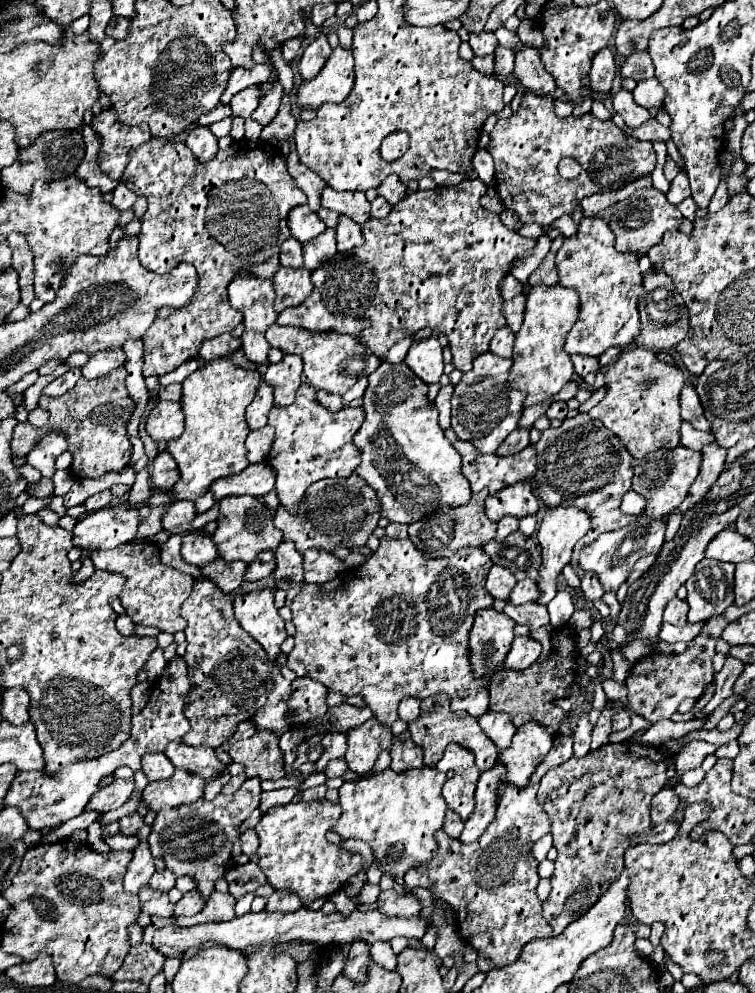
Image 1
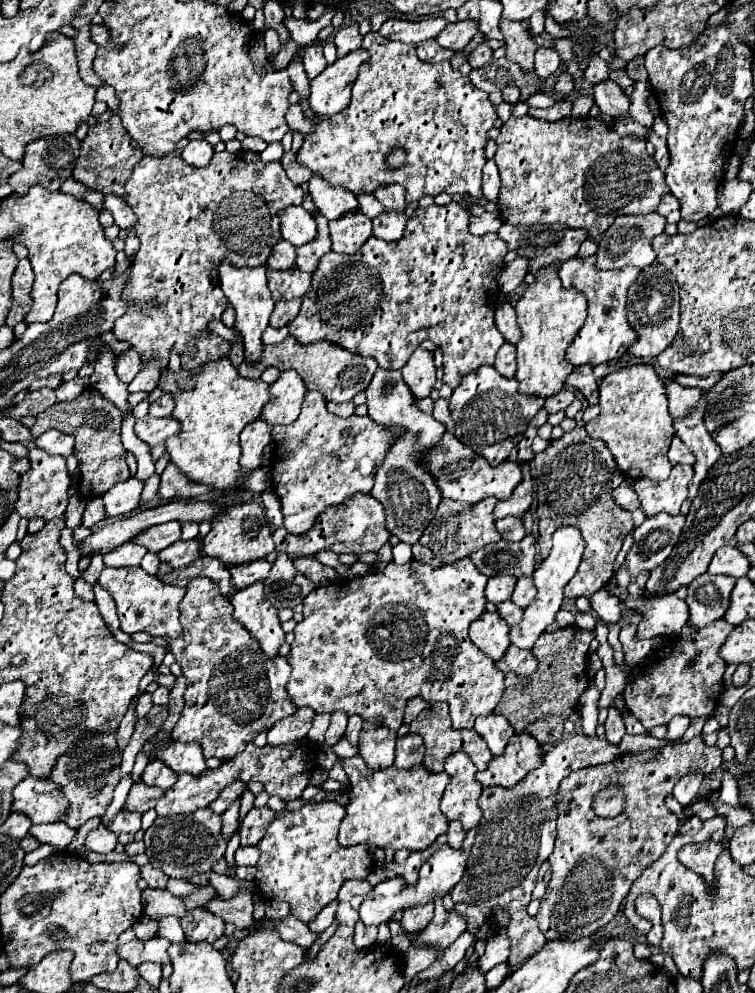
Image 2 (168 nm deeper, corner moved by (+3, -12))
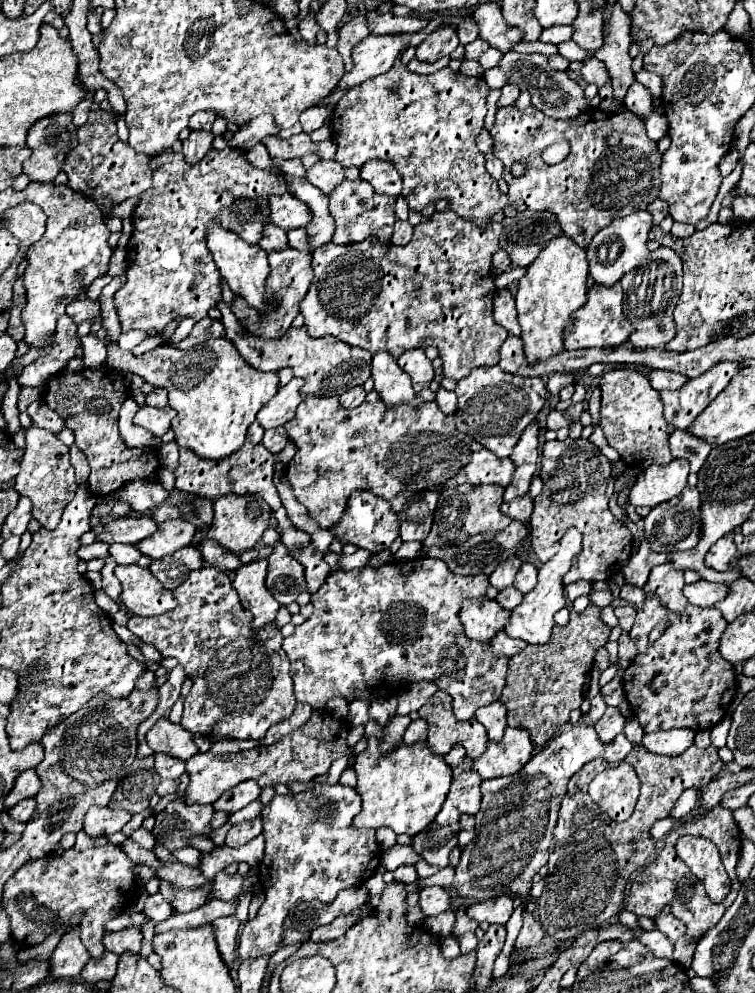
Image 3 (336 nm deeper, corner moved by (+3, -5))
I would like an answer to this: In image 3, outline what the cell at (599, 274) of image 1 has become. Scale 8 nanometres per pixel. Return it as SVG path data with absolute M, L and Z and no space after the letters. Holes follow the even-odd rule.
M616 282L614 286L594 284L588 288L586 304L574 314L574 324L566 330L564 346L566 350L580 350L580 348L614 348L622 346L632 334L632 324L624 318L622 312L622 284Z

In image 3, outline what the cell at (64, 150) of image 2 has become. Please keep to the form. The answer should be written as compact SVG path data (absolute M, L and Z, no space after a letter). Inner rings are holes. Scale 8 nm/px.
M56 114L38 120L29 129L26 144L30 146L32 156L24 162L22 172L34 182L54 182L56 174L62 170L62 162L76 146L76 126L72 124L72 114Z

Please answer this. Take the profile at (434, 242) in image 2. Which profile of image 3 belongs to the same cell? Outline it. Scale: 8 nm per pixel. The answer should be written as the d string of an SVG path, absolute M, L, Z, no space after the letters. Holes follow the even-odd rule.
M436 210L432 216L422 218L422 222L418 226L414 226L414 238L406 244L406 246L384 246L378 242L378 238L366 238L366 242L358 242L358 244L350 244L350 246L338 246L328 242L326 246L320 246L318 250L312 252L312 268L314 268L314 280L312 286L306 294L306 298L300 302L300 314L306 320L306 332L312 334L312 338L320 338L320 336L336 336L338 340L350 344L350 346L358 346L364 348L372 354L388 350L394 358L398 358L404 350L408 348L426 348L426 346L436 346L440 352L440 358L446 366L446 378L452 380L460 380L464 376L468 376L474 368L478 366L494 366L498 364L498 350L502 346L502 342L508 338L508 332L498 326L492 318L492 298L496 294L496 286L494 286L494 274L492 274L492 256L498 252L500 238L502 232L502 224L500 222L492 222L486 228L474 228L474 224L470 224L464 218L458 218L454 214L454 210Z

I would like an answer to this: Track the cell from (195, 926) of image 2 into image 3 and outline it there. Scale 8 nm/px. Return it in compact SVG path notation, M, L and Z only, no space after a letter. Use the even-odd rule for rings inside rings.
M222 916L210 924L214 928L214 938L216 938L220 954L224 956L224 962L232 964L236 960L234 948L236 948L236 934L238 934L240 922L236 920L236 916Z

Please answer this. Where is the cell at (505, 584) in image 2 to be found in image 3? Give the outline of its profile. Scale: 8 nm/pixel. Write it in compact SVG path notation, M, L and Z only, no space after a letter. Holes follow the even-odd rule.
M508 558L506 562L502 562L492 574L490 574L490 584L496 588L496 590L504 590L504 588L508 588L508 586L512 586L512 582L514 582L514 576L516 576L516 572L518 572L518 568L520 568L520 558Z

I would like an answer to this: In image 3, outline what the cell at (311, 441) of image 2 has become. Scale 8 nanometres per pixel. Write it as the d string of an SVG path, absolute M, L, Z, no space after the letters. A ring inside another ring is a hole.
M306 396L298 406L296 416L286 422L284 428L288 438L296 444L296 454L286 466L286 480L290 482L296 500L308 508L308 514L320 528L330 528L340 520L346 500L354 490L372 490L374 494L390 500L402 490L440 492L460 484L508 486L514 476L514 464L508 458L500 460L470 436L460 436L454 416L444 414L436 402L422 402L418 398L410 404L388 410L382 402L364 402L358 408L342 408L336 396Z

